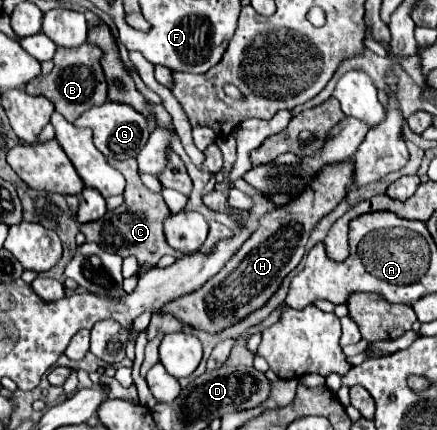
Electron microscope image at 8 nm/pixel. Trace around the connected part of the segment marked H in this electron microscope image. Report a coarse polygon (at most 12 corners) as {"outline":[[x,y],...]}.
{"outline":[[353,161],[273,209],[201,289],[159,311],[215,333],[265,305]]}

